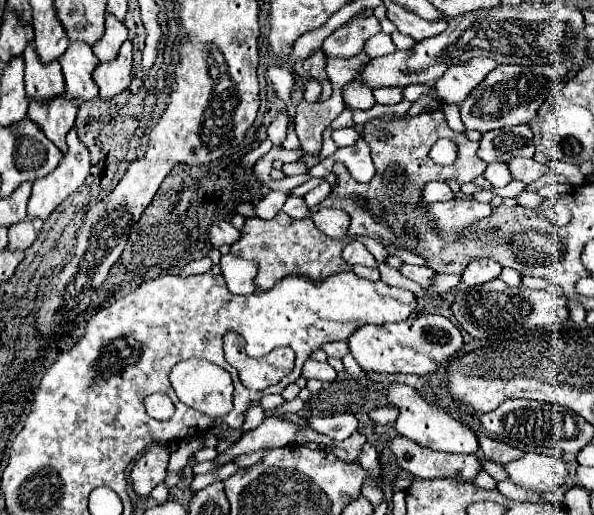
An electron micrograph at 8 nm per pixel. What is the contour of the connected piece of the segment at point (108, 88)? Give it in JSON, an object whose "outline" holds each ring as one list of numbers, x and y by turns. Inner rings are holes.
{"outline":[[131,40,123,42,119,48,119,58,115,62,99,62,99,66,93,70,93,80,99,86,101,98,111,98,125,90,131,80]]}

